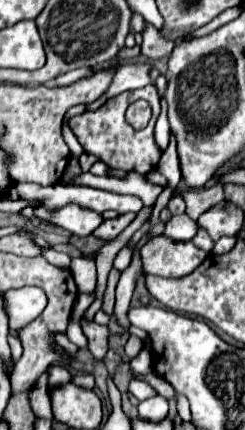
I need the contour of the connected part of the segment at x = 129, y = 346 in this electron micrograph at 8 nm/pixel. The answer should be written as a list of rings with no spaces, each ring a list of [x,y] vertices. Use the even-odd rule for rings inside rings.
[[[131,334],[131,336],[129,336],[129,340],[127,340],[127,344],[125,344],[124,351],[125,354],[127,354],[127,358],[129,358],[129,360],[133,360],[133,358],[141,352],[141,348],[143,348],[143,340]]]

